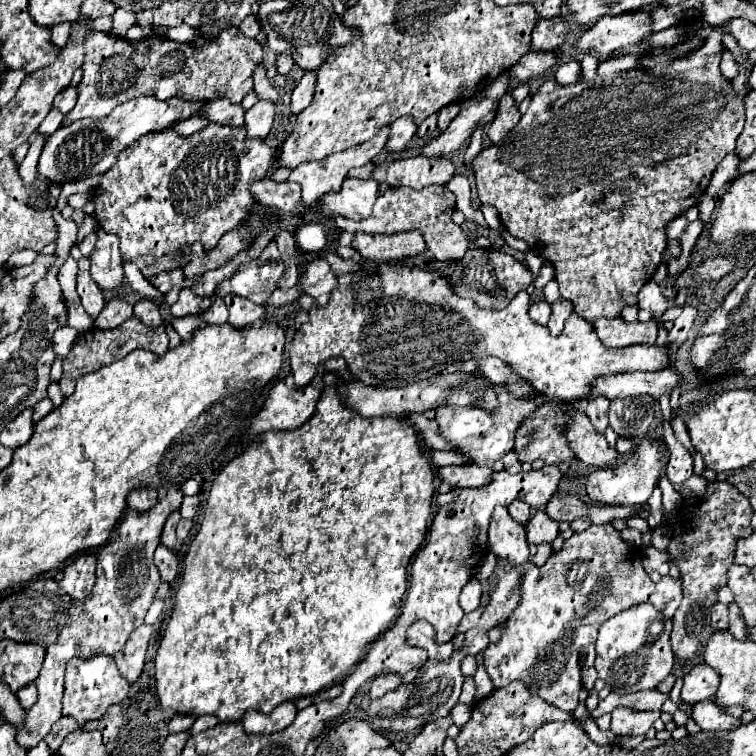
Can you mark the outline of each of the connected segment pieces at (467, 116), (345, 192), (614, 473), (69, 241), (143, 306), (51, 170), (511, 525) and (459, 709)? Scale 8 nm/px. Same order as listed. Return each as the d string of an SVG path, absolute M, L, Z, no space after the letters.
M482 98L476 104L472 104L470 108L462 110L446 128L444 134L440 134L438 138L430 140L422 154L424 156L440 156L440 154L450 154L454 150L458 150L464 142L468 142L472 138L472 134L480 128L490 124L496 118L498 112L498 100L494 98Z
M346 178L338 192L324 194L320 198L324 214L340 214L350 220L362 220L372 214L372 206L378 192L376 180L360 180L360 178Z
M642 440L636 452L624 464L612 470L592 470L586 480L586 496L592 502L600 504L622 504L622 506L644 504L654 490L662 464L666 462L668 462L668 452L666 454L658 452L658 440Z
M54 212L54 220L58 224L58 240L56 240L56 256L60 258L60 262L56 262L56 268L60 268L64 264L64 260L70 256L70 248L76 240L76 232L78 226L74 220L64 220L60 216L60 212Z
M140 300L140 302L134 306L134 316L136 316L140 322L144 322L148 328L158 328L158 326L162 324L158 306L156 306L152 300Z
M138 96L118 104L112 110L112 114L102 120L84 118L84 120L72 122L70 126L60 126L54 134L46 138L46 144L42 148L40 162L38 162L38 174L42 178L48 178L60 184L80 182L88 176L100 176L112 168L112 164L118 158L118 152L124 146L130 146L136 138L148 132L164 130L174 126L176 122L196 116L204 104L206 102L186 102L176 96L168 100L158 100L154 96Z
M496 506L488 530L488 548L504 562L512 564L514 568L520 568L522 576L520 576L520 602L514 608L514 612L502 624L498 624L502 638L498 644L488 644L488 648L484 650L484 666L490 680L494 682L494 688L504 688L514 680L520 680L528 686L532 694L544 698L548 704L558 706L560 710L566 712L574 712L582 688L580 652L596 642L596 632L600 624L606 618L618 614L620 610L640 602L650 602L666 618L672 618L682 600L682 580L664 576L660 582L652 582L650 576L644 570L640 570L640 556L630 552L632 548L622 540L620 532L612 524L590 526L580 534L572 534L564 542L562 550L552 554L544 566L534 566L529 562L528 546L525 527L514 522L504 506Z
M456 704L452 710L450 710L450 716L452 716L452 720L454 720L454 724L458 726L458 728L462 728L466 722L468 722L468 718L472 716L472 706L466 706L466 704Z

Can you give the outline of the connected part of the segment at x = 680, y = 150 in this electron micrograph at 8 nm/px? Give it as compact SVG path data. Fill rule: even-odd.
M728 22L714 26L698 52L678 60L674 66L670 66L666 72L662 72L658 76L650 76L642 70L628 70L628 72L614 76L608 84L596 82L592 86L588 82L560 86L554 78L546 80L538 88L538 92L532 96L532 104L530 104L528 112L520 118L516 130L512 130L512 134L508 134L508 138L504 138L504 142L484 148L474 158L474 176L478 182L480 202L494 206L500 214L502 226L512 236L524 240L534 254L538 254L540 258L544 258L546 262L550 262L556 268L560 296L568 298L574 304L574 312L580 314L582 318L586 318L588 322L594 322L596 318L616 318L616 316L620 316L620 310L626 304L636 304L636 294L650 280L650 276L654 274L654 270L662 262L666 242L668 242L666 226L670 224L670 220L674 220L676 216L680 216L690 206L696 206L702 200L702 194L710 182L714 168L728 152L732 152L736 148L736 140L738 140L742 126L744 126L746 90L742 94L734 94L732 84L720 72L720 60L722 60L722 52L724 52L722 38L728 34L724 30L726 24ZM624 184L640 184L640 186L638 186L638 190L632 192Z

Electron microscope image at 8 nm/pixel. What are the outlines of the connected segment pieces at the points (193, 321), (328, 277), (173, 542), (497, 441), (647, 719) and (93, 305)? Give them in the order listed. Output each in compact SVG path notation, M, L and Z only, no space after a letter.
M190 314L190 316L182 316L182 318L174 318L172 320L172 326L180 334L182 340L190 338L192 336L192 330L194 328L200 328L202 324L204 324L204 318L198 316L198 314Z
M316 258L306 266L306 272L302 276L302 288L320 306L328 304L328 298L336 286L338 286L338 278L324 258Z
M174 510L170 516L168 516L168 520L166 520L166 524L164 524L164 530L162 530L162 544L164 546L168 546L170 550L180 550L180 544L178 544L178 540L176 540L176 524L178 524L178 520L180 520L180 510Z
M493 385L494 392L498 396L498 408L496 410L484 410L478 406L454 406L454 404L442 404L436 408L436 424L438 432L444 440L448 440L452 446L456 446L456 452L470 460L470 464L476 466L492 466L496 460L500 460L504 454L508 454L514 446L514 434L520 422L538 406L536 398L518 398L512 394L506 386Z
M624 706L612 710L612 732L618 736L638 736L646 734L652 728L654 720L660 718L662 712L636 712Z
M80 258L78 260L78 284L76 284L76 288L78 288L78 296L80 296L82 306L88 312L88 316L96 318L100 314L100 310L104 308L104 296L102 296L102 290L92 282L88 268L90 268L90 260Z

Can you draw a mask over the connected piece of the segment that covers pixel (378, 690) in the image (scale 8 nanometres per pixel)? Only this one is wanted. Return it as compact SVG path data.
M398 674L378 676L378 678L374 678L374 682L372 682L372 686L370 686L370 698L380 698L380 696L384 696L386 692L394 690L396 686L400 686L400 684L402 684L402 680L400 680Z

